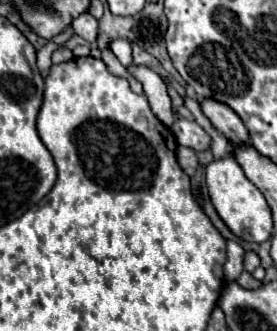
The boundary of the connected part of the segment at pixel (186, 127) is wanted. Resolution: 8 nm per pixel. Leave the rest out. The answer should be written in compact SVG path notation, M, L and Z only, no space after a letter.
M176 119L172 125L172 133L178 141L178 145L190 147L194 151L206 151L210 149L210 135L194 121L188 119Z

